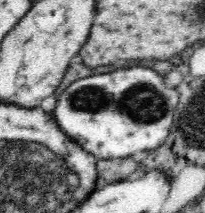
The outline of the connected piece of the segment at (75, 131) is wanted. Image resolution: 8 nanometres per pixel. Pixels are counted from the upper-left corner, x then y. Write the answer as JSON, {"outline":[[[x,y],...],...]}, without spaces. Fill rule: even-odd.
{"outline":[[[138,66],[76,80],[56,96],[56,106],[51,114],[58,128],[97,160],[129,158],[136,152],[154,151],[163,146],[171,134],[174,111],[178,102],[177,90],[168,89],[163,83],[163,76],[150,68],[138,68]]]}

